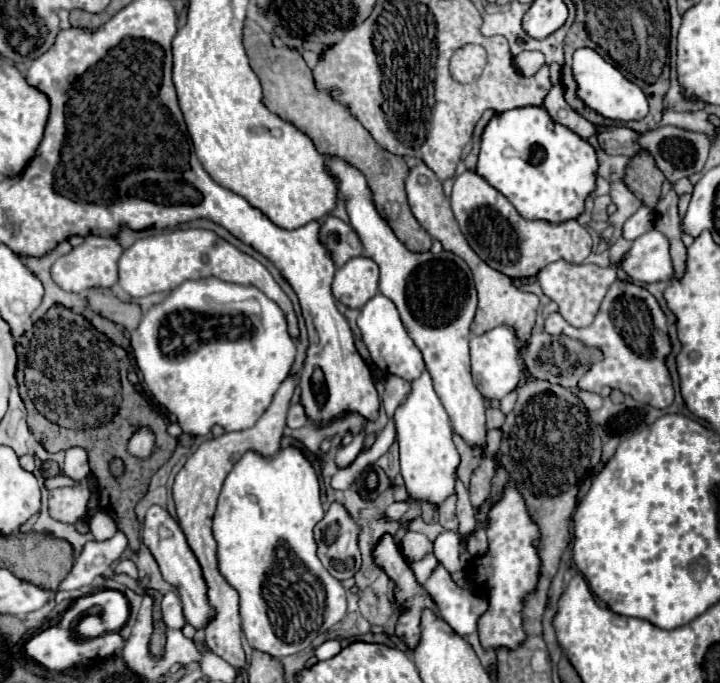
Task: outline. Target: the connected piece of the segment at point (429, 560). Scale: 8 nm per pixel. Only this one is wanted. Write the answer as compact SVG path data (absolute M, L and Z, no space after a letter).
M427 554L427 556L425 556L425 558L421 558L421 560L409 562L409 566L411 566L413 574L415 574L415 580L417 580L419 584L425 584L425 582L427 582L427 578L431 576L431 572L433 572L435 564L437 564L437 560L435 560L435 556L433 556L433 554Z

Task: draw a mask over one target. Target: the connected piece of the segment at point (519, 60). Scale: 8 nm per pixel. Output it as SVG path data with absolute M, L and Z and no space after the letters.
M521 52L515 58L515 66L523 76L533 76L545 64L545 56L541 52Z

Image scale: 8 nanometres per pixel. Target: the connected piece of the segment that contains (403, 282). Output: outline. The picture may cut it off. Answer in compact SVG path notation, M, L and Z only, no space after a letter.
M327 156L325 170L333 176L337 184L337 198L345 204L349 224L361 238L365 256L379 266L379 290L397 306L409 338L413 338L415 346L423 354L423 360L433 378L435 392L449 414L453 430L471 448L483 450L487 446L485 402L483 396L477 392L469 372L469 326L477 308L477 292L469 266L465 264L465 260L451 252L447 252L445 258L445 254L435 256L431 252L417 254L407 250L393 234L387 220L381 218L381 214L377 212L371 188L365 176L355 166L337 156Z

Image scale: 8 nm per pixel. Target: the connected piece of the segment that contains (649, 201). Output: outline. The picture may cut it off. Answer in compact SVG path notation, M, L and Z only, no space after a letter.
M641 152L641 154L633 156L627 176L625 176L625 184L641 200L641 204L655 208L659 202L659 196L661 196L663 182L665 182L665 176L655 166L655 160L649 152Z

